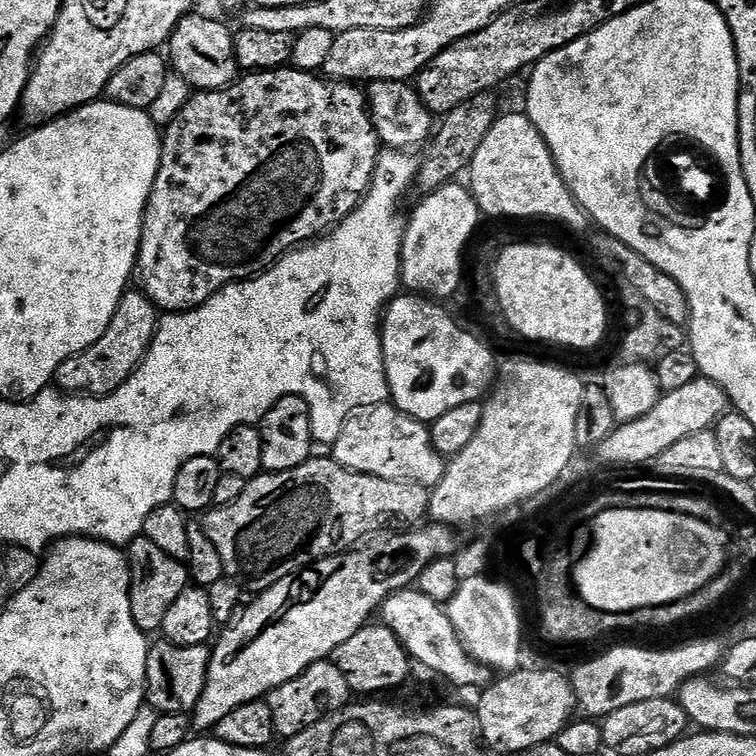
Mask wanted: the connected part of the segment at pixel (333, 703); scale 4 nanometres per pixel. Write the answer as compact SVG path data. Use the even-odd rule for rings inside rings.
M331 659L319 660L298 678L290 678L290 682L282 682L274 691L268 693L266 699L270 706L270 715L274 717L274 730L277 737L287 738L294 734L302 734L306 726L314 726L323 716L337 712L353 699L354 693L346 682L342 670L332 663Z

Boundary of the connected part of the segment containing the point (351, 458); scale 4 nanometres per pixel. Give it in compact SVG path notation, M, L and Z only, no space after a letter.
M391 402L354 410L342 426L342 434L338 434L336 443L331 445L330 456L351 472L391 480L409 480L423 484L429 490L442 482L446 467L445 457L434 450L429 425L408 416Z

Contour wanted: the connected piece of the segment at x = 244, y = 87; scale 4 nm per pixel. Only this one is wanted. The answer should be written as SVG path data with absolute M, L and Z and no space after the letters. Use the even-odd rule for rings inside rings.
M285 66L241 75L227 88L200 90L188 99L175 120L171 120L163 129L160 165L148 204L144 207L144 225L140 235L140 249L136 255L135 275L138 280L140 276L139 287L161 313L188 312L199 304L206 303L228 284L259 276L287 252L325 235L333 226L341 224L357 208L368 191L368 183L372 181L382 143L376 136L375 126L372 125L365 93L356 88L359 87L352 82L333 82L331 79L321 78L316 72L303 72L298 67Z

